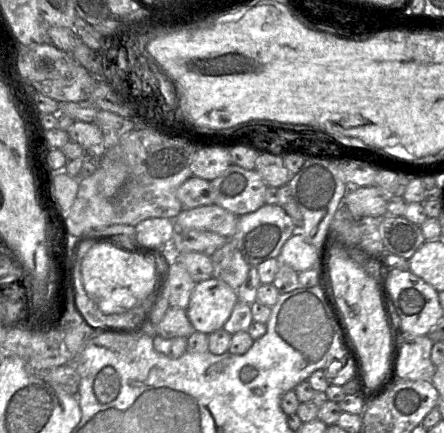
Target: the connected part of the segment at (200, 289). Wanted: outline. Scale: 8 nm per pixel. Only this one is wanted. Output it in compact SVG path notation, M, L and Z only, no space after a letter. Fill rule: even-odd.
M212 277L195 284L185 311L194 331L209 335L223 328L237 301L234 289Z

